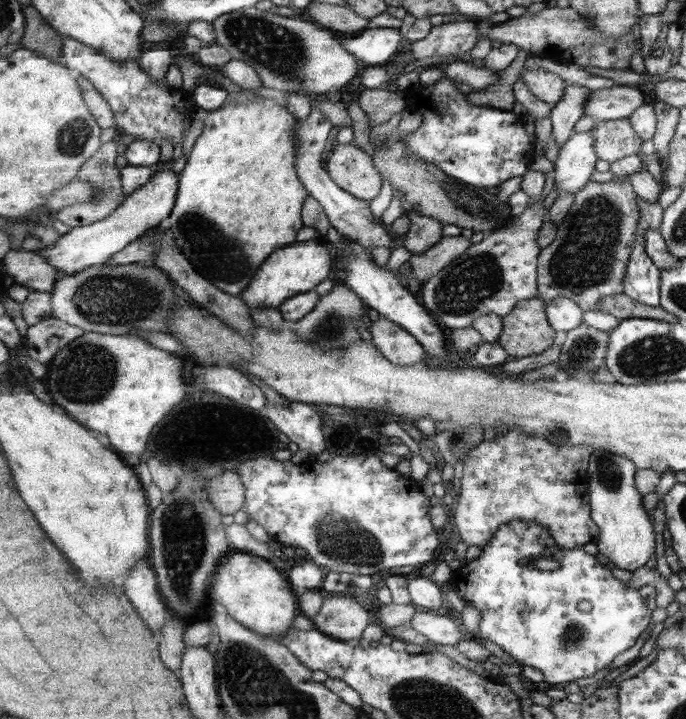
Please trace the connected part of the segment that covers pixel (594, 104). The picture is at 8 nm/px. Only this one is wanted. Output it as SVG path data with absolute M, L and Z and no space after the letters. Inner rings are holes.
M616 85L609 88L594 90L584 104L585 115L592 116L595 122L602 120L628 119L634 112L644 104L644 94L639 86Z

